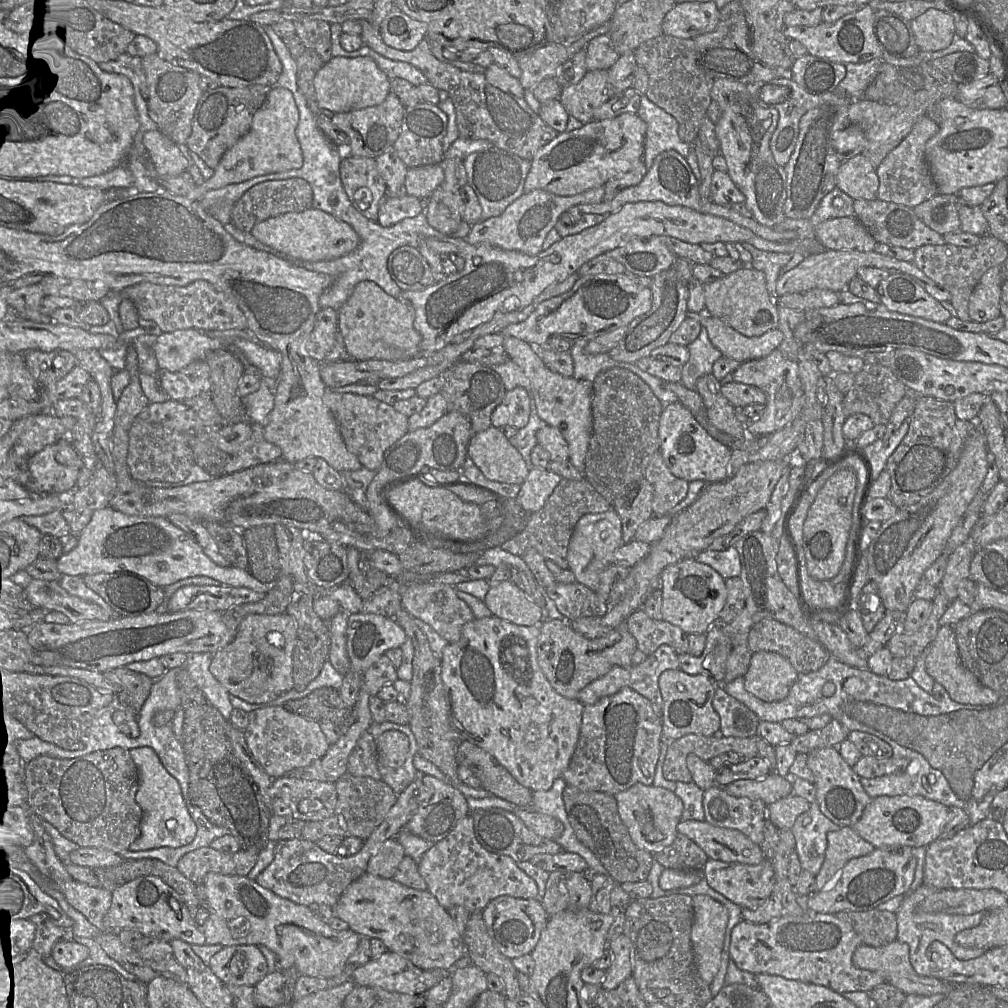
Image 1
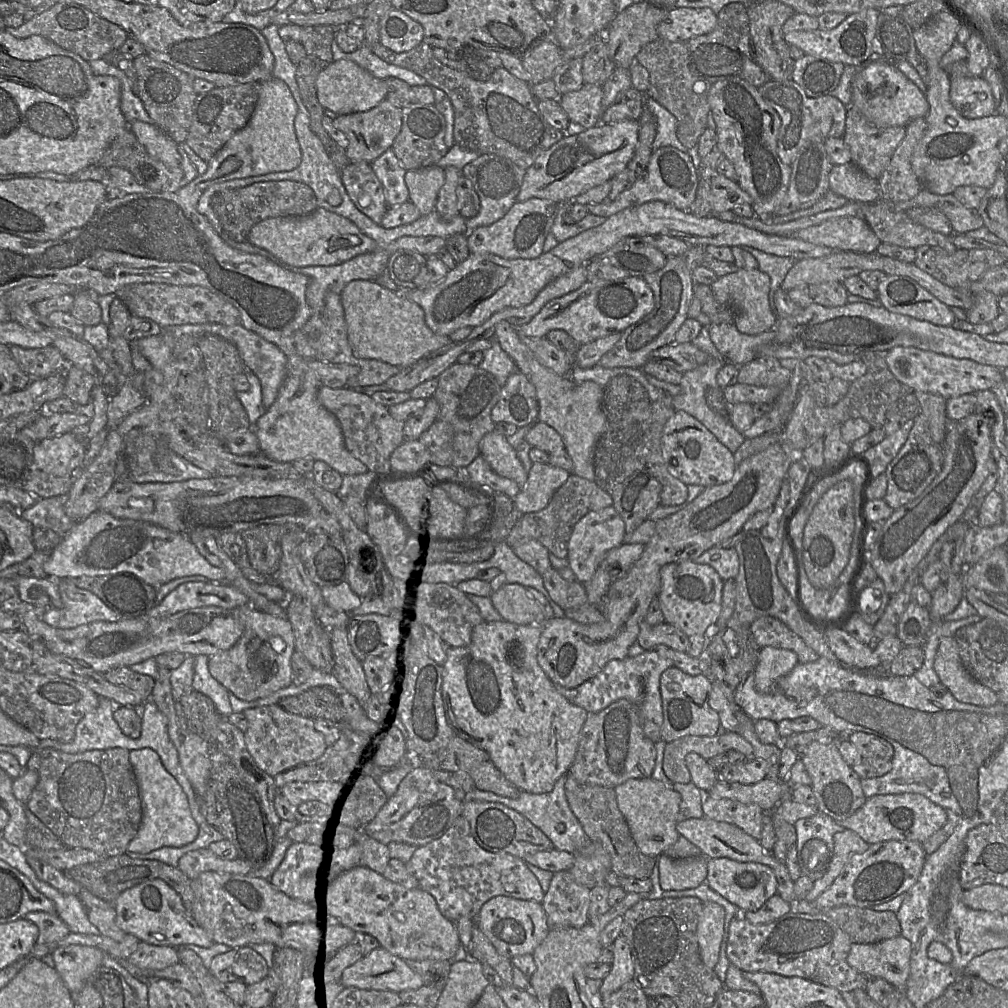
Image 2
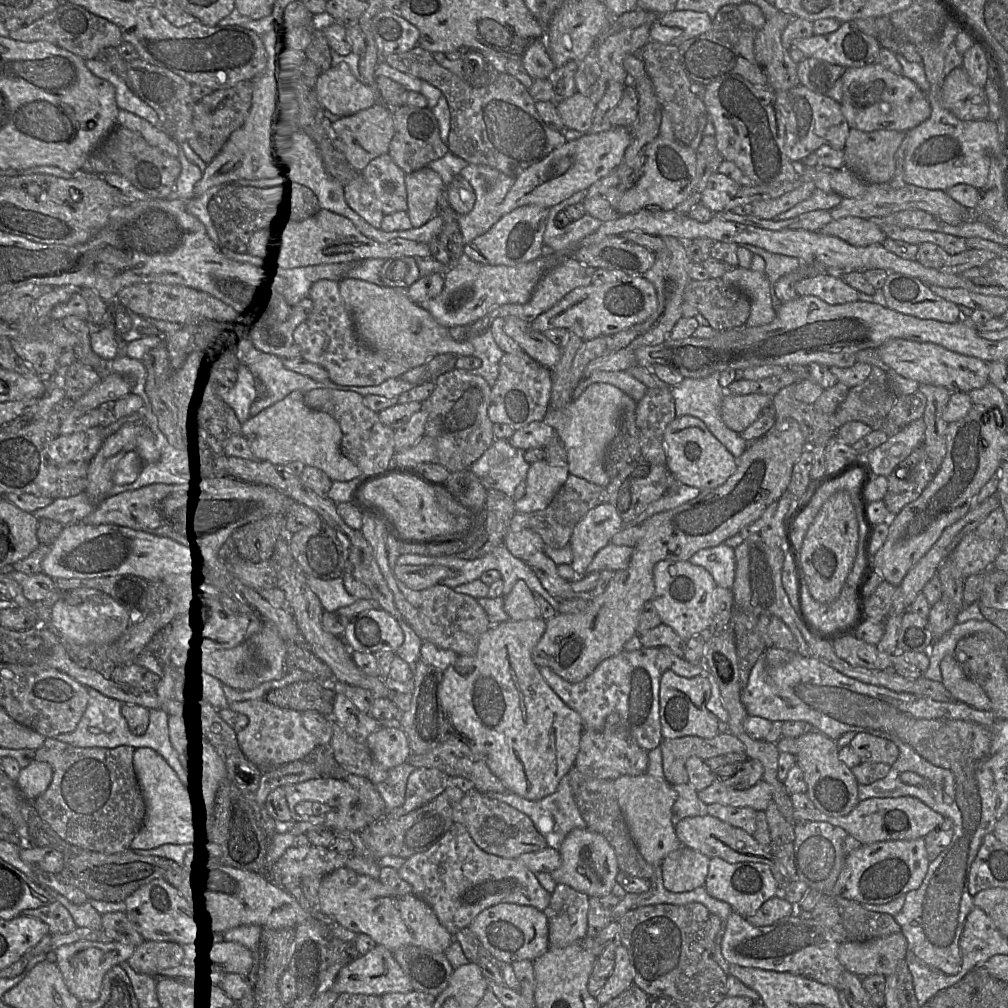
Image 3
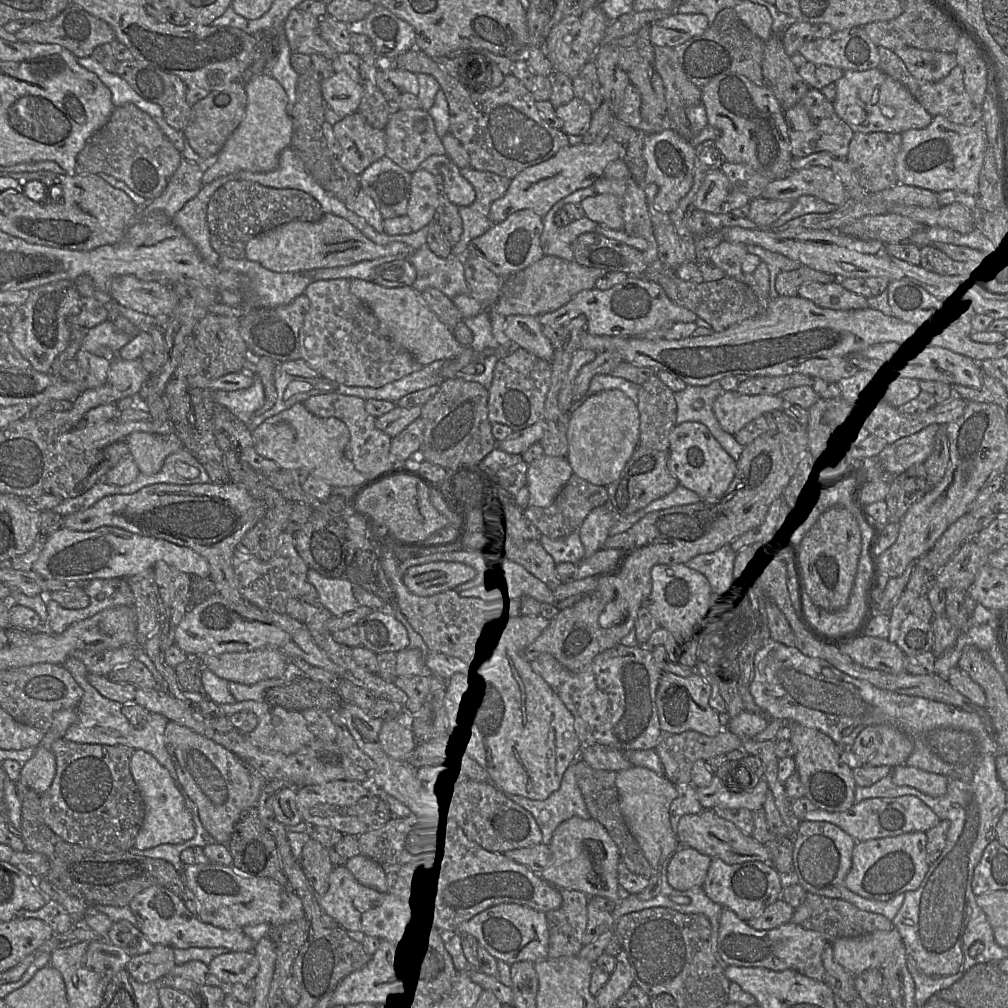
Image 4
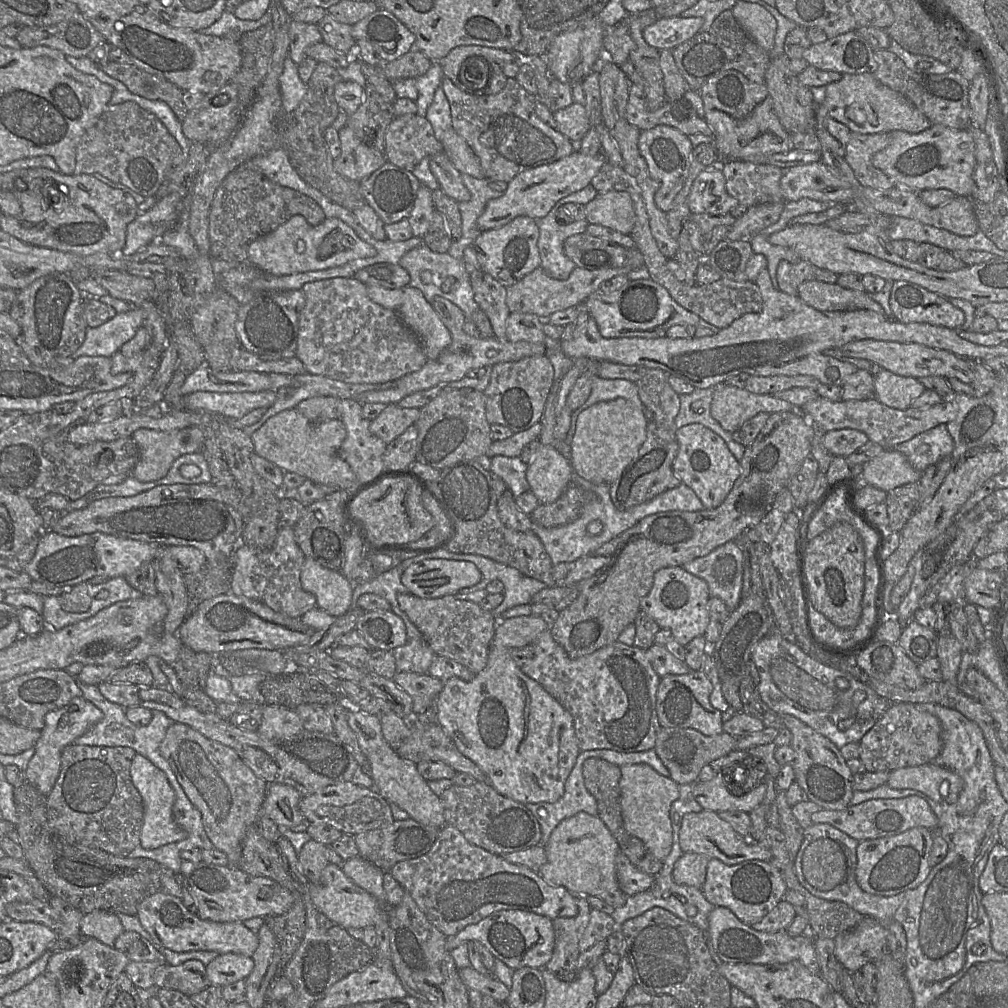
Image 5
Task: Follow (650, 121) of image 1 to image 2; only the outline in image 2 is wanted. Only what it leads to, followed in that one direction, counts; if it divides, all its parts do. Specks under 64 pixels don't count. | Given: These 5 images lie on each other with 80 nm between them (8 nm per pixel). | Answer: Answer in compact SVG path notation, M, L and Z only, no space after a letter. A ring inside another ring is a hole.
M645 96L645 108L653 114L657 121L657 132L652 144L652 150L663 146L673 146L678 150L688 153L685 147L677 138L677 120L662 105L652 98Z

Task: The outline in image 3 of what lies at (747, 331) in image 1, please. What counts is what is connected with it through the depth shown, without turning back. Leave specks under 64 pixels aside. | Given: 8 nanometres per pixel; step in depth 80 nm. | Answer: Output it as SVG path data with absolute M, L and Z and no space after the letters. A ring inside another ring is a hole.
M736 267L728 270L721 279L748 295L751 310L745 325L761 326L775 319L776 312L771 303L769 280L764 273Z

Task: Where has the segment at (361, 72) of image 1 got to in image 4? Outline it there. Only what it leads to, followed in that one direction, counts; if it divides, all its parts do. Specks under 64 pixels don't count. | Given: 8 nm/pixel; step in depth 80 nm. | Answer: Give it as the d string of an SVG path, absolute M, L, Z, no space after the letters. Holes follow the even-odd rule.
M337 72L321 83L321 92L328 108L344 118L358 112L364 88L346 72Z

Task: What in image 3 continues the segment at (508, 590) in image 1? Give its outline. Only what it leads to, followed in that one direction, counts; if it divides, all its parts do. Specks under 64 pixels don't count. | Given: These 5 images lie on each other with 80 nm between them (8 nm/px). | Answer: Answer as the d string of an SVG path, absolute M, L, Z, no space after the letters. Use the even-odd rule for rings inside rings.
M522 580L517 581L512 591L504 597L504 609L509 615L509 620L521 621L542 617L533 592Z

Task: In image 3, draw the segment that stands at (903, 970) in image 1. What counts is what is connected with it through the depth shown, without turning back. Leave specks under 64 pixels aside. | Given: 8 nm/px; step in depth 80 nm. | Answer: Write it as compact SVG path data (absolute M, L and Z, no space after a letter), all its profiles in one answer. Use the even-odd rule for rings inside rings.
M901 933L866 942L840 943L838 959L846 970L859 977L880 974L888 976L905 960L908 942Z

